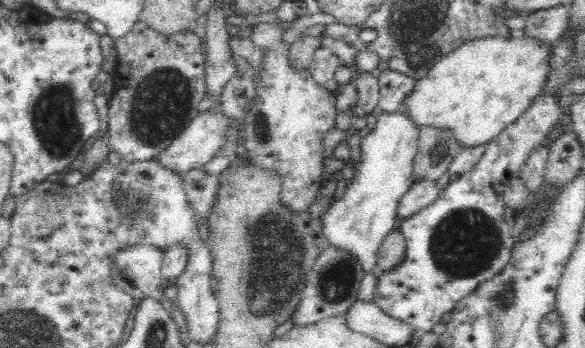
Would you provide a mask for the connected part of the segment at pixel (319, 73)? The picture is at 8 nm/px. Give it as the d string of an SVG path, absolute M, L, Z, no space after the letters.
M318 45L308 69L321 87L327 88L330 92L336 92L341 84L335 79L335 72L336 68L343 66L343 64L343 58L336 56L330 49Z

